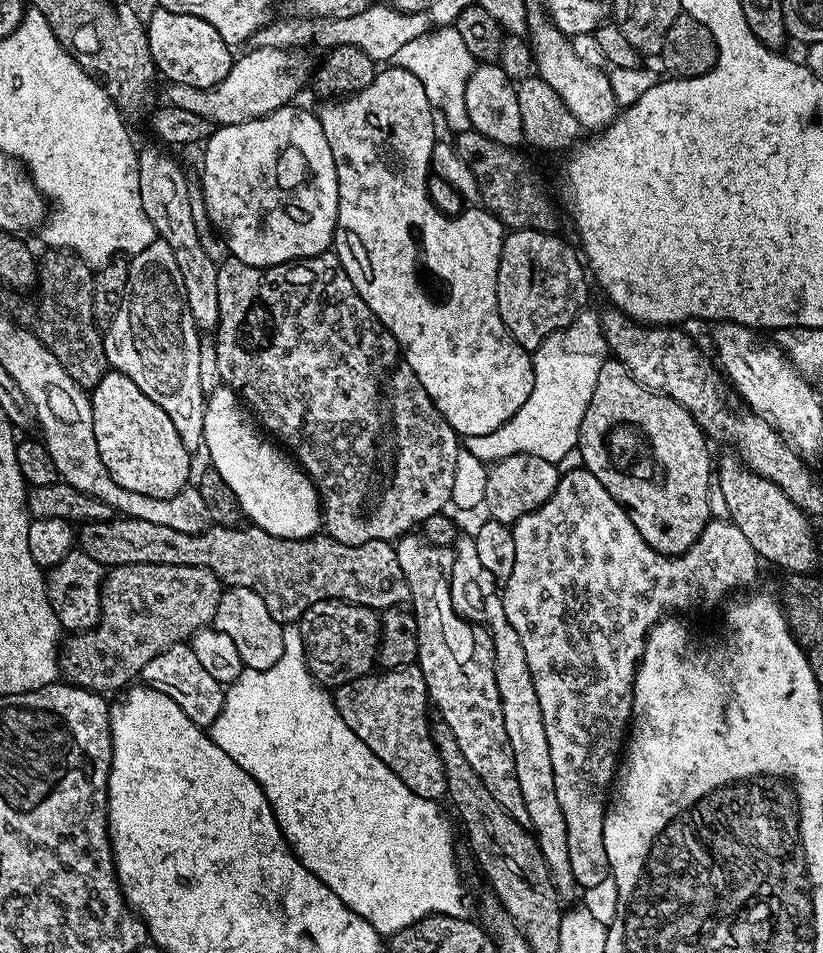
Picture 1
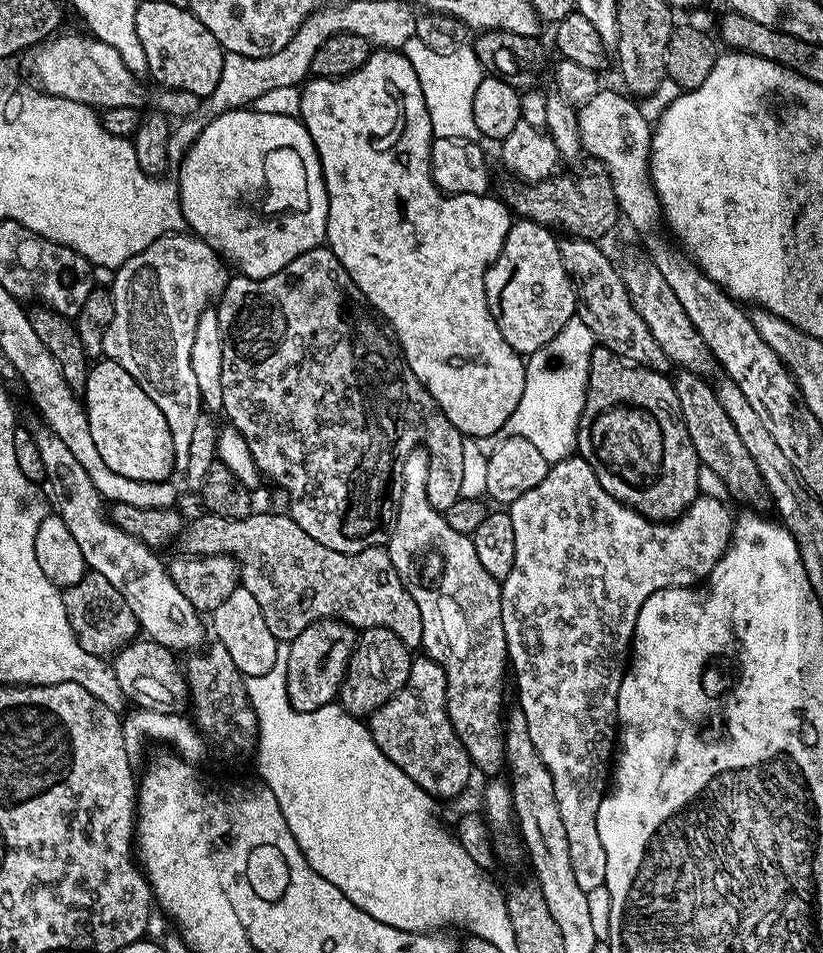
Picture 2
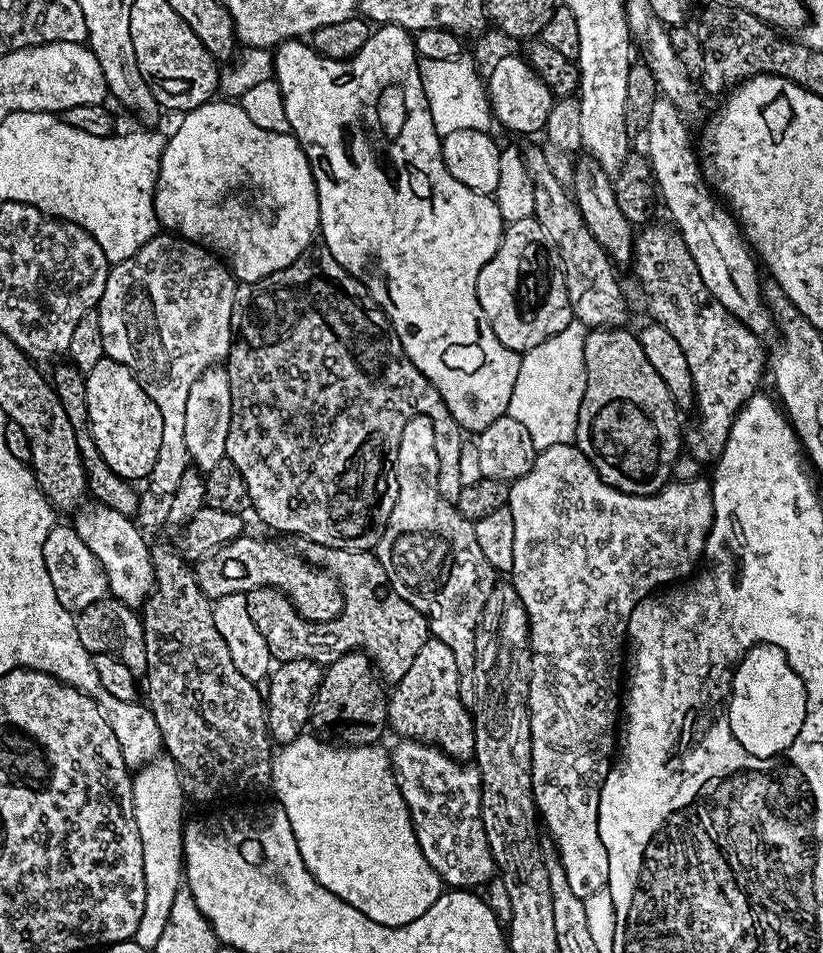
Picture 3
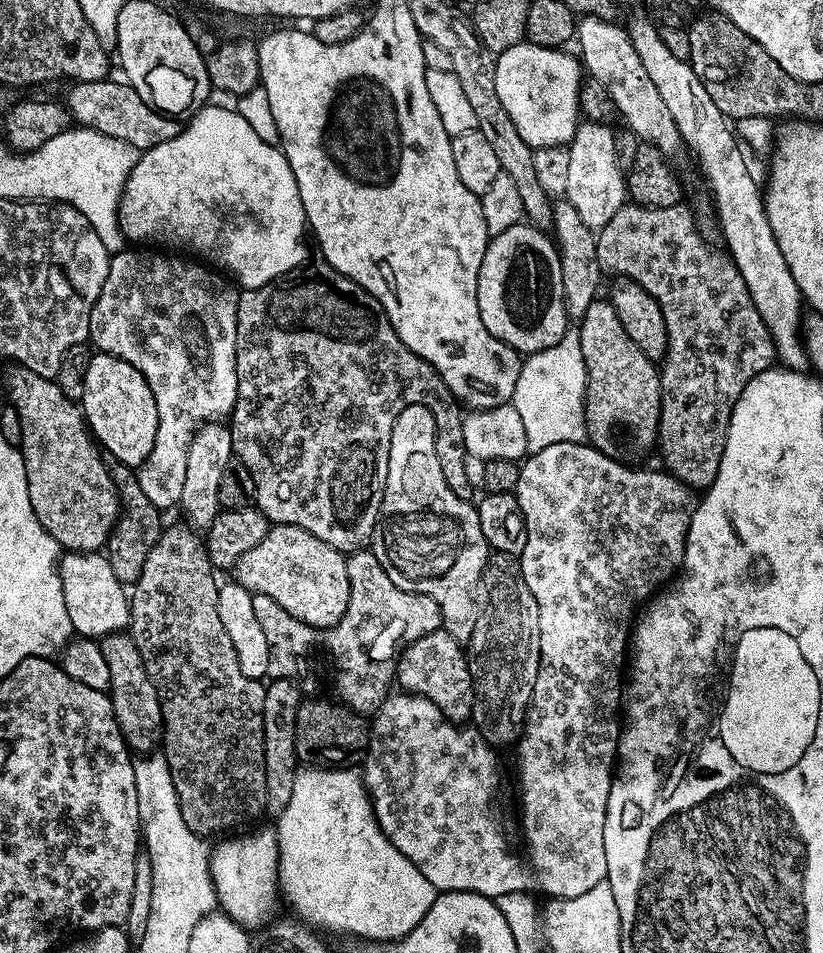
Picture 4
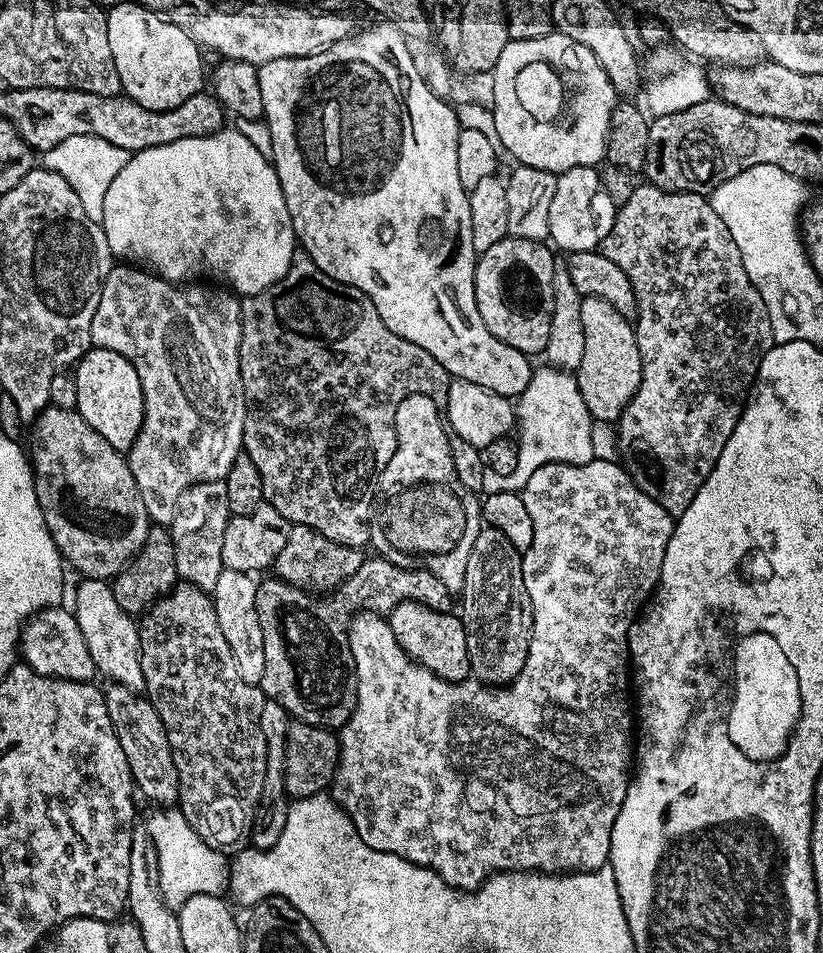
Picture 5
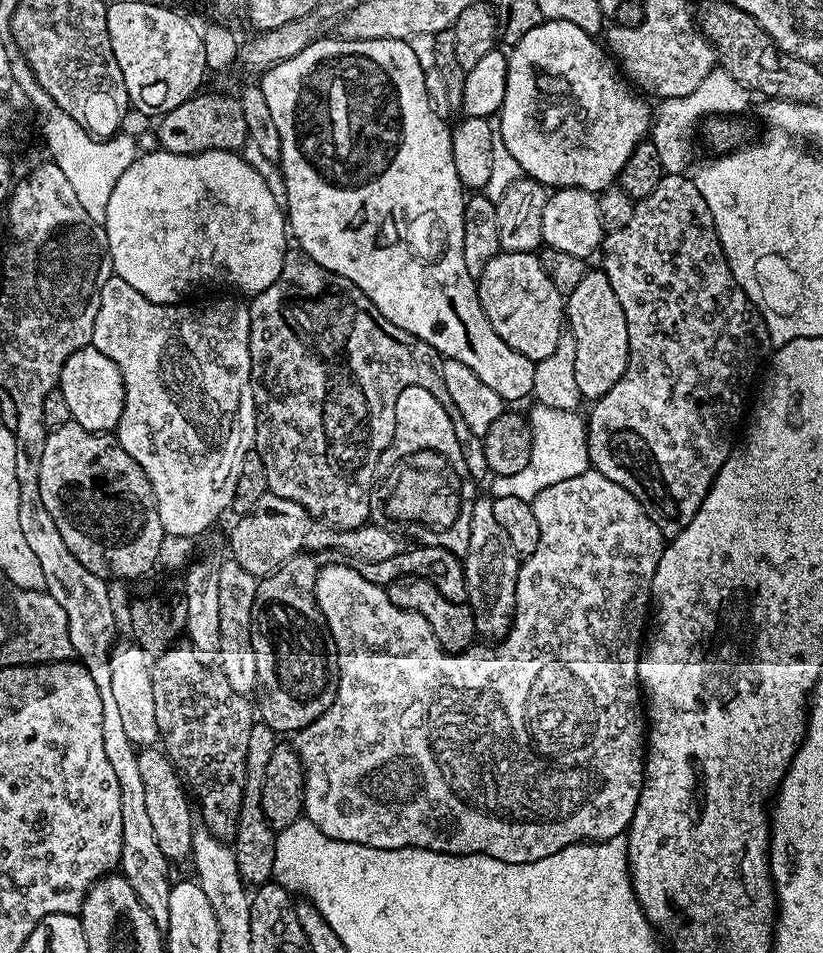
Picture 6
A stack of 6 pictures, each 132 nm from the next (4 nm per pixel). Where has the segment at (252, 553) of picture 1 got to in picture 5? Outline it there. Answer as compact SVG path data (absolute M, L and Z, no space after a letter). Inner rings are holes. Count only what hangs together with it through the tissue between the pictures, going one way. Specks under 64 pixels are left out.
M383 558L375 559L365 559L355 574L340 585L338 592L341 596L333 602L332 608L327 608L320 601L323 599L319 595L309 594L304 589L295 588L279 578L264 581L261 579L257 583L256 608L259 625L262 628L262 643L266 650L266 670L262 670L258 686L267 699L278 702L278 706L285 708L289 717L329 730L343 728L350 718L356 705L356 667L352 665L348 629L344 625L349 623L350 617L357 610L387 614L402 602L413 600L430 606L430 610L453 611L454 593L446 586L446 582L442 582L442 578L438 578L433 572L427 572L425 568L403 568L394 566L394 562Z

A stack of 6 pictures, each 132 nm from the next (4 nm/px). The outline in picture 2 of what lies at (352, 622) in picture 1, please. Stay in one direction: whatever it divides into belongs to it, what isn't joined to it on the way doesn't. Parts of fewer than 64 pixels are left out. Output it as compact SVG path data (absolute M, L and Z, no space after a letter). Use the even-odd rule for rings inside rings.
M319 620L306 626L306 630L298 634L298 638L290 641L287 645L286 682L288 697L294 710L313 712L337 699L340 683L348 673L348 663L356 645L357 635L357 629L342 620Z

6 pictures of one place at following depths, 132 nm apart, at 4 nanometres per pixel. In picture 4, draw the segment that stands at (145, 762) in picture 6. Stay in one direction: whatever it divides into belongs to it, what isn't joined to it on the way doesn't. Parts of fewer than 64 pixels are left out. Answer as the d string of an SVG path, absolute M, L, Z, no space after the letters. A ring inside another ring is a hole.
M112 632L108 636L99 637L98 643L102 658L106 658L106 666L110 669L108 692L112 697L114 718L120 732L133 753L151 753L155 749L152 747L155 744L157 747L162 740L162 714L158 690L154 690L154 682L150 682L150 674L146 674L142 654L131 635L124 632Z

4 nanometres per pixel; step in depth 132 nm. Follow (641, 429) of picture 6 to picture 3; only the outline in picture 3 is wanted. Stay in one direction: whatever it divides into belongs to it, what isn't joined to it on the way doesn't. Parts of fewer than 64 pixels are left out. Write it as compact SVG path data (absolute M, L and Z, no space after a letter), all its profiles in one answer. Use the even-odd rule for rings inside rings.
M653 223L651 226L644 226L635 233L632 241L632 263L630 271L636 275L636 284L640 287L640 292L644 295L644 304L648 307L648 312L655 323L666 326L666 330L670 330L670 334L674 334L674 339L678 341L678 346L682 346L682 354L686 354L686 363L690 366L690 378L692 379L692 394L694 397L694 412L700 417L696 420L696 425L692 429L685 431L682 436L683 443L686 445L686 452L697 459L703 466L715 465L720 459L722 450L728 441L730 434L730 426L734 426L734 418L742 410L742 406L751 396L757 395L760 384L760 375L766 372L766 352L764 356L764 348L761 337L756 336L742 322L738 322L738 318L734 318L734 314L730 314L730 310L726 310L726 306L722 306L722 302L718 302L718 298L714 298L710 294L710 290L706 290L706 282L702 282L702 274L698 274L698 266L694 266L694 258L690 258L690 250L686 250L686 242L680 237L675 227L668 226L663 228L662 225Z

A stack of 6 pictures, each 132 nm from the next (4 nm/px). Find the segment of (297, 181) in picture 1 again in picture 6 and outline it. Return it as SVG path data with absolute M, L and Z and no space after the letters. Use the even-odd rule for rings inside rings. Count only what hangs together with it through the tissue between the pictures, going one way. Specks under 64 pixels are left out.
M155 150L137 155L136 161L130 165L118 178L114 186L114 194L110 194L110 202L106 206L106 218L104 219L104 233L108 239L108 253L112 259L113 273L122 278L122 282L130 282L138 294L150 298L150 302L159 304L178 304L185 298L192 298L195 292L203 288L212 288L217 284L220 288L233 288L236 292L248 292L255 294L266 290L274 281L280 279L284 269L284 255L290 250L290 233L286 227L285 209L276 200L276 193L266 186L262 174L254 170L244 161L240 152L223 152L222 150L210 150L199 152L193 156L186 154L174 154L163 150Z

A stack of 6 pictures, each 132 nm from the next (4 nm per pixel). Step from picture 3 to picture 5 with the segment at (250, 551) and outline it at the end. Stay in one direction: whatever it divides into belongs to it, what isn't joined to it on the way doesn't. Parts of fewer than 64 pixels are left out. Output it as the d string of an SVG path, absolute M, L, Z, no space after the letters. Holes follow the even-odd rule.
M293 524L290 538L286 538L286 546L282 546L282 554L278 554L274 572L279 579L302 588L309 594L325 594L339 589L362 566L366 556L359 548L351 548L333 540L327 540L321 532L314 531L310 526Z

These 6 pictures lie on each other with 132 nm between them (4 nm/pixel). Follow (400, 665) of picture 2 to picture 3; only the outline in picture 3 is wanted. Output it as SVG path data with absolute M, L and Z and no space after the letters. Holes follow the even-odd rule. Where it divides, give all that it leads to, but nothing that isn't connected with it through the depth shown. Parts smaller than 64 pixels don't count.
M359 650L348 652L324 668L320 689L312 699L311 727L321 737L331 738L344 746L377 743L388 724L389 693L386 688L384 692L383 687L371 656Z

